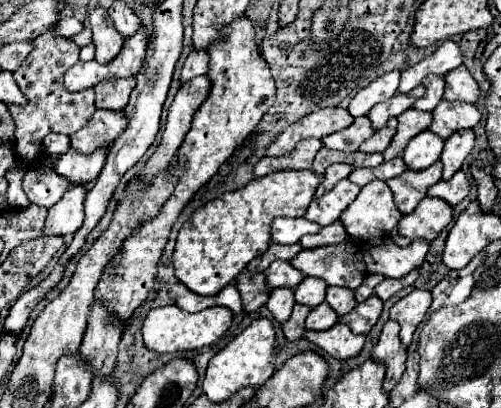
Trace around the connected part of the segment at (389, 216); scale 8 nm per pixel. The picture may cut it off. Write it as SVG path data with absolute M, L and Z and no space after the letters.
M370 182L342 212L340 222L344 224L348 236L368 242L372 238L388 236L400 218L402 214L396 210L388 184Z

